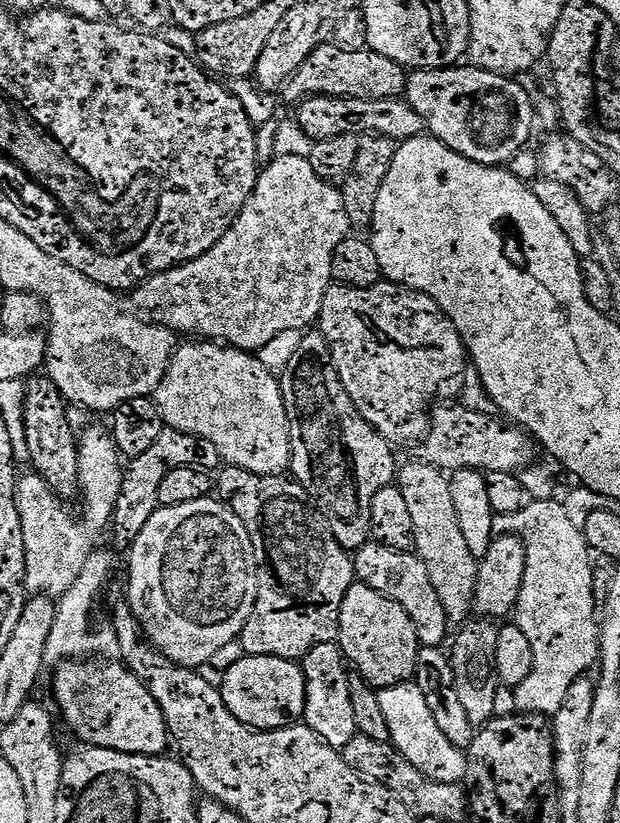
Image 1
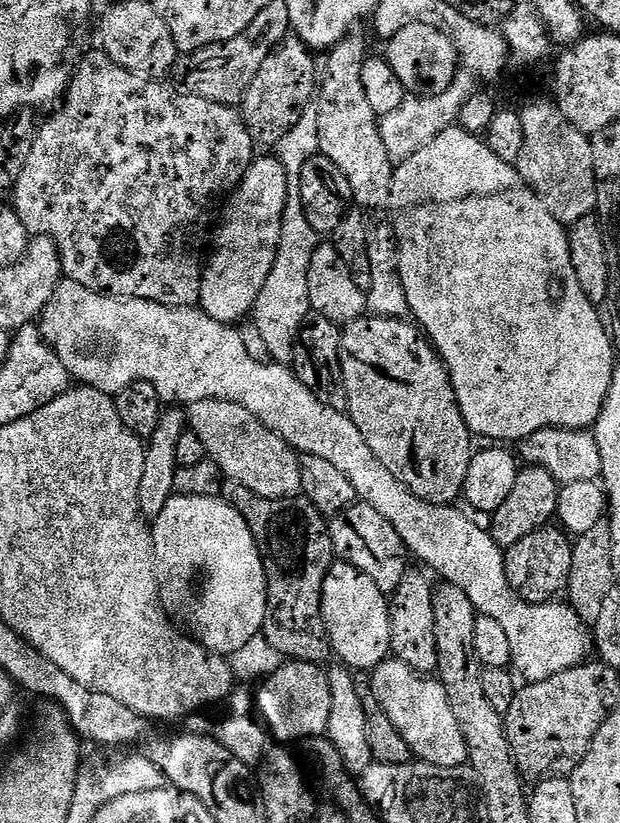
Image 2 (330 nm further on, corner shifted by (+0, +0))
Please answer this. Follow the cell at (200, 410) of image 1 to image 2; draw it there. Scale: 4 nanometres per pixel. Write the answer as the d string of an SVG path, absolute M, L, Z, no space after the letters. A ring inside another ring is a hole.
M196 398L187 405L186 420L191 431L202 438L202 446L206 446L209 457L218 465L221 472L229 481L246 486L257 494L267 493L267 488L280 488L283 484L288 484L289 493L296 494L301 491L300 487L300 466L298 456L293 449L288 447L285 441L277 432L273 432L267 424L261 422L254 413L234 400L208 400L212 398Z

